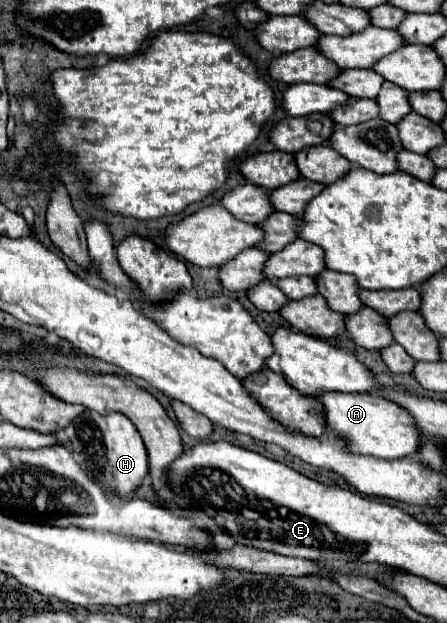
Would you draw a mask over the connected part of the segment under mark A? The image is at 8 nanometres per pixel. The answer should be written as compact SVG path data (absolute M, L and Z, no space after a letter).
M326 394L326 398L318 398L324 402L326 408L326 420L328 426L332 430L338 430L338 434L346 434L346 440L350 442L350 446L354 446L354 450L362 452L362 454L370 454L370 456L378 456L378 458L404 458L410 454L418 454L420 450L420 430L414 422L414 418L410 416L410 412L406 408L402 408L400 404L396 404L390 398L384 398L380 394Z

